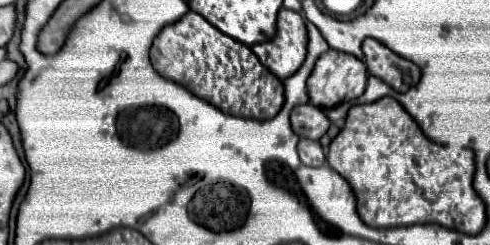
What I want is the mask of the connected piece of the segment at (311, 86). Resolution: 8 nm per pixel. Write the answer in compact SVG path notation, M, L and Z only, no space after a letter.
M329 50L319 56L309 80L307 80L307 90L311 104L323 106L323 108L333 108L341 102L349 102L359 98L365 92L367 86L367 68L361 60L357 60L353 54L339 52L339 50Z

